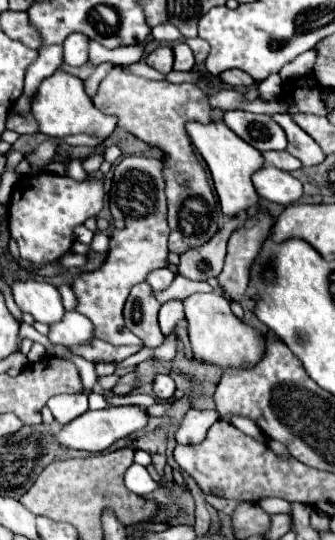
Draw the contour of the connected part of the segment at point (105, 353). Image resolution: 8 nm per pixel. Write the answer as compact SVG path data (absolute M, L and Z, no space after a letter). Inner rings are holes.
M90 340L90 344L82 344L78 348L68 348L72 354L82 356L84 360L98 364L98 362L122 362L128 356L136 354L142 346L112 346L102 340Z

